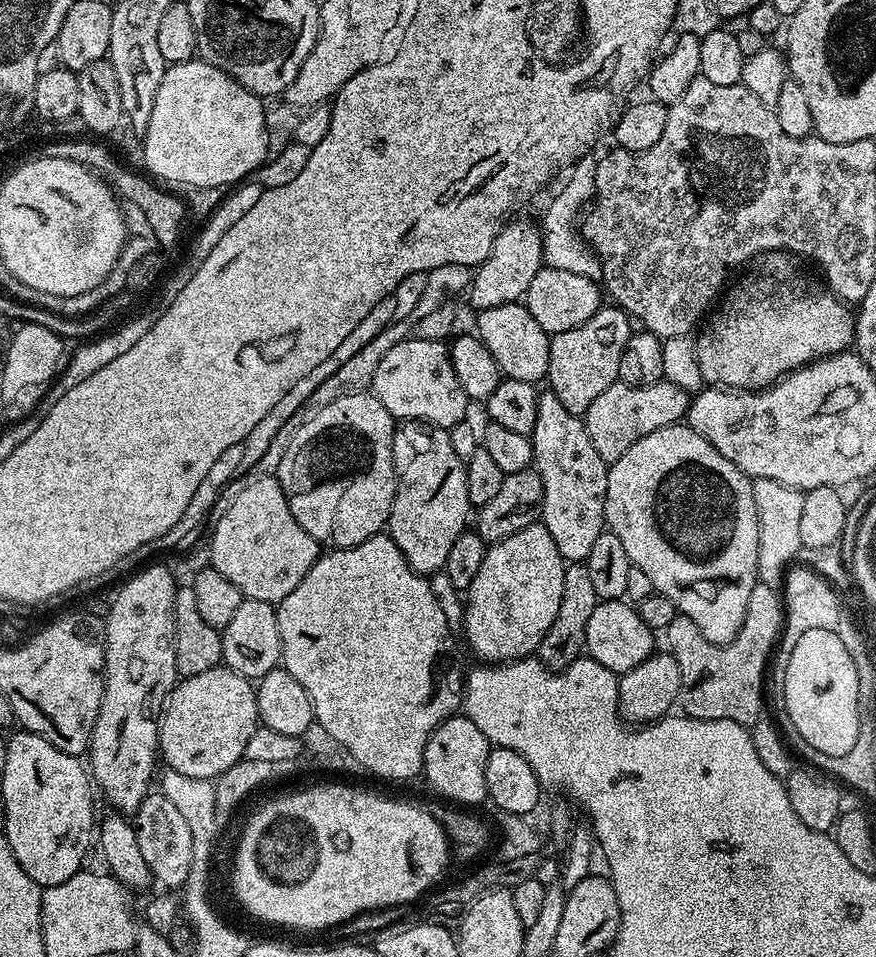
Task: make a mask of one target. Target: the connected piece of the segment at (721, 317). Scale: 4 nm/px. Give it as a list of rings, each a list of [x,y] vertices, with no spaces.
[[[765,252],[755,265],[756,272],[750,273],[741,284],[733,283],[727,289],[726,295],[711,313],[712,321],[710,316],[707,323],[699,329],[700,336],[695,337],[698,370],[702,370],[705,385],[727,386],[732,390],[767,388],[780,377],[803,368],[805,364],[849,351],[853,347],[856,339],[853,309],[828,291],[823,283],[815,284],[814,281],[807,280],[796,269],[795,263],[797,261],[787,252]]]

